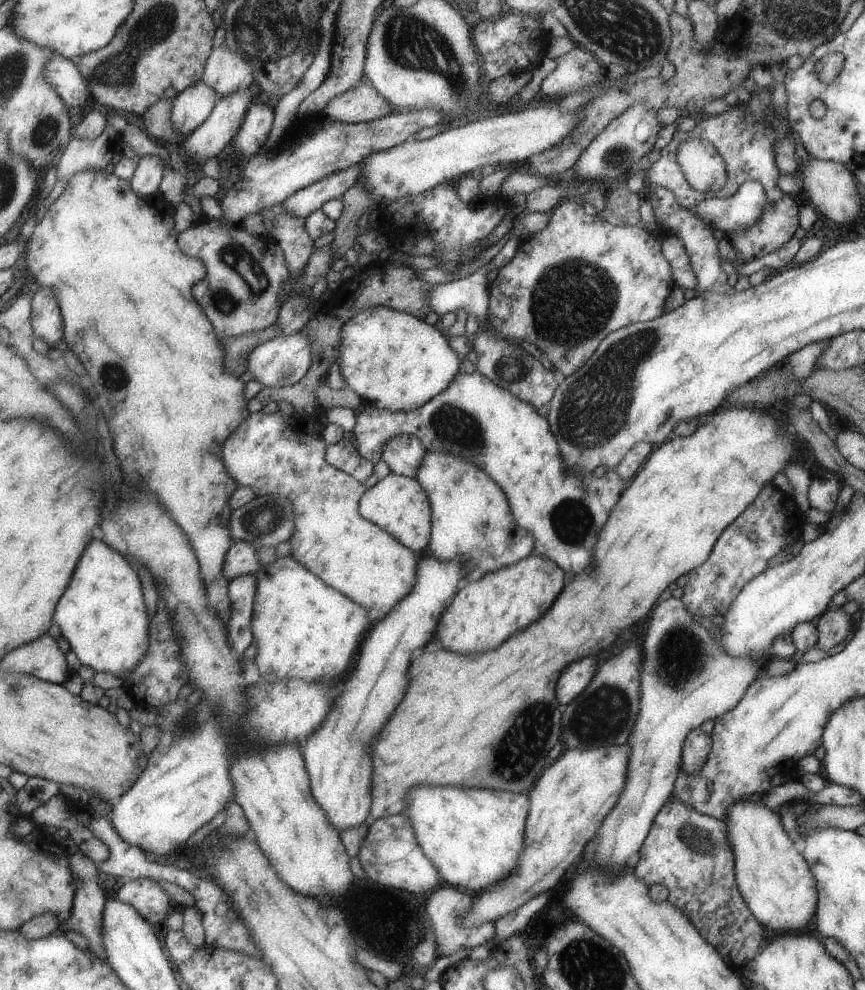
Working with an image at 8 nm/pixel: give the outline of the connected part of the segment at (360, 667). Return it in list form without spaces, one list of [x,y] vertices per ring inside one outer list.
[[[418,555],[415,586],[369,628],[359,648],[355,668],[343,682],[341,694],[335,698],[315,734],[309,734],[305,740],[303,758],[309,772],[311,794],[339,833],[361,826],[371,816],[371,744],[407,690],[411,652],[423,648],[433,638],[443,608],[448,606],[465,579],[463,558],[443,562],[433,556],[422,558]]]

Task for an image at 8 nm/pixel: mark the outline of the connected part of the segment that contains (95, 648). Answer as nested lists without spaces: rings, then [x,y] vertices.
[[[92,539],[75,564],[52,620],[79,663],[92,668],[94,673],[109,672],[127,678],[149,646],[149,618],[139,580],[127,560],[99,540]]]

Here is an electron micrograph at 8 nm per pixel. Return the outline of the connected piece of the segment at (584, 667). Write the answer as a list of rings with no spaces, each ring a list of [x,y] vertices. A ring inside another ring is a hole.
[[[583,658],[583,660],[577,660],[571,666],[567,666],[557,680],[557,688],[555,688],[557,700],[561,704],[571,702],[579,692],[583,692],[583,688],[591,682],[596,671],[595,658]]]

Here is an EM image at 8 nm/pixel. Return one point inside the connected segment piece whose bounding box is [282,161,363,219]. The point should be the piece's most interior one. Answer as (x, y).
(301, 203)

